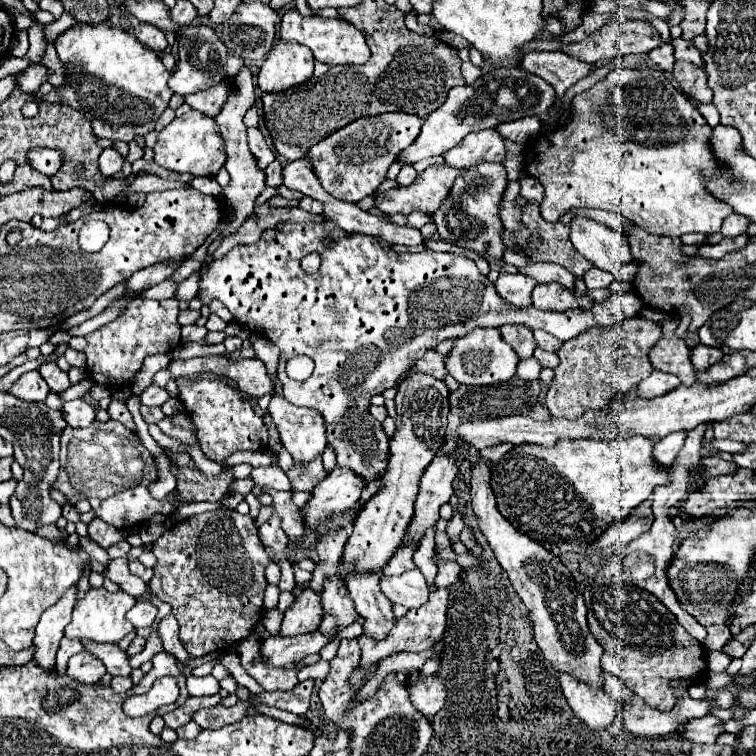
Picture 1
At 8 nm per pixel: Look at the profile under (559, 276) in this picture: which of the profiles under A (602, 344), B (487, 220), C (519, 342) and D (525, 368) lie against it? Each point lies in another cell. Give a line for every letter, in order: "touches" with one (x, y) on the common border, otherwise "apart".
A: apart
B: apart
C: apart
D: apart

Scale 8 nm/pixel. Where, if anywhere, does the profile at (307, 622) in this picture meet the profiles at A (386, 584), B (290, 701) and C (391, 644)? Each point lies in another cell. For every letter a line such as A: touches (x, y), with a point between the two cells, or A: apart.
A: apart
B: apart
C: apart

